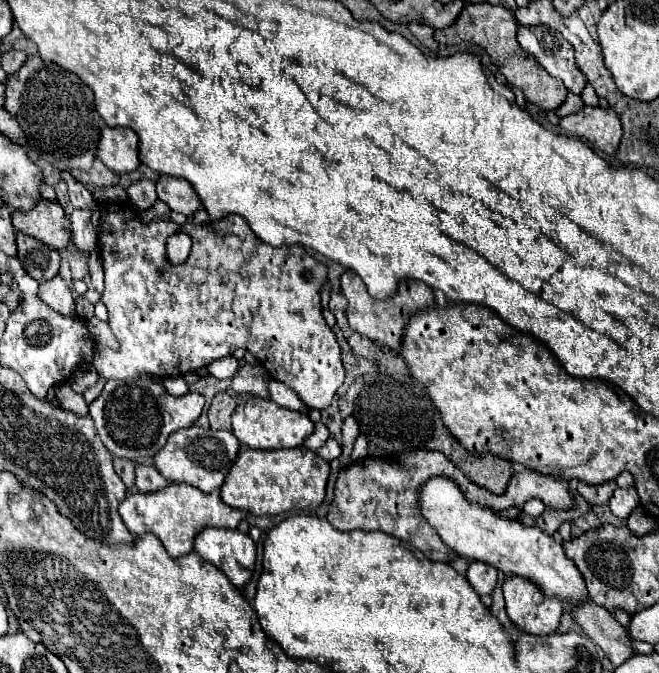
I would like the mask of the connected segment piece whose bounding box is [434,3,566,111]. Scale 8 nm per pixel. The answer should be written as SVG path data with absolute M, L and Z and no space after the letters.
M470 3L462 9L462 13L454 21L454 25L436 29L434 39L442 45L456 45L462 41L472 41L472 43L480 45L482 49L488 51L488 55L492 57L492 63L506 77L508 85L514 85L516 89L520 89L524 93L526 101L538 105L540 109L554 111L562 105L562 101L566 97L566 87L560 79L554 79L550 73L546 73L546 69L542 69L538 65L538 61L534 57L530 57L530 53L520 49L520 45L516 41L516 29L518 29L518 23L506 7L490 5L490 3Z

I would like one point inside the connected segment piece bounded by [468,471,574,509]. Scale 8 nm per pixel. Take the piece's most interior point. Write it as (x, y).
(525, 485)

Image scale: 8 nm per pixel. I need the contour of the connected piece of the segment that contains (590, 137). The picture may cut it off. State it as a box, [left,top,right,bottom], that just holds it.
[560,107,622,155]

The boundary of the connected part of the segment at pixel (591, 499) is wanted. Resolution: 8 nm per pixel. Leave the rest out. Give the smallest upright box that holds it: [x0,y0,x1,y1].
[576,481,616,505]

